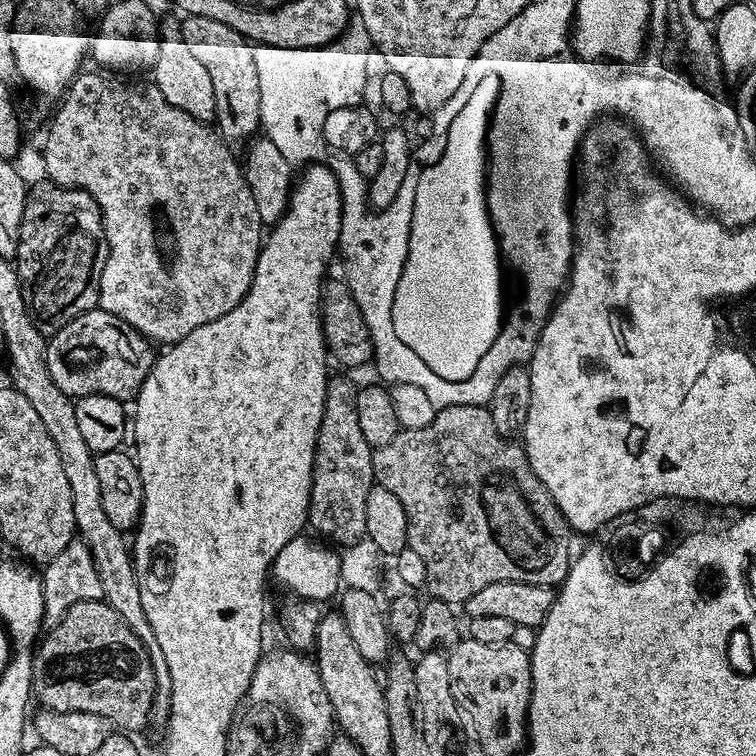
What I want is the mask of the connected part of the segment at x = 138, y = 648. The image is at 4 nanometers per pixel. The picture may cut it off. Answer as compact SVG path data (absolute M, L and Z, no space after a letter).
M91 600L90 602L74 602L74 606L70 606L70 610L66 610L66 614L62 618L62 622L58 622L58 626L54 626L50 631L39 641L38 647L32 658L32 690L35 699L45 708L54 710L55 712L85 712L86 714L98 714L102 719L107 720L109 725L118 727L125 733L133 734L139 728L144 728L150 724L152 720L152 710L156 703L156 675L154 674L154 666L152 659L144 643L138 638L138 634L134 632L122 620L118 614L118 610L114 610L108 605L108 601Z

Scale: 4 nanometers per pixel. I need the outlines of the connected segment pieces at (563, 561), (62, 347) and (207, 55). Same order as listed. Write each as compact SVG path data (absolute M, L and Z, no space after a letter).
M455 404L440 408L434 422L430 422L430 426L422 426L422 430L401 428L391 442L386 442L386 446L374 448L372 456L375 483L379 487L390 490L390 494L395 494L398 502L402 502L403 509L406 510L408 547L417 552L425 562L427 570L425 587L426 590L429 590L430 593L428 594L431 597L453 606L460 606L468 601L471 595L476 594L485 586L490 586L493 582L526 582L527 584L559 586L568 577L568 570L574 559L572 528L566 522L562 510L558 510L554 498L550 498L546 486L542 486L538 474L534 474L523 447L516 440L504 440L502 434L498 434L498 429L494 426L494 418L487 406Z
M99 306L84 312L74 318L66 326L62 326L54 334L47 337L44 349L46 350L46 368L50 370L50 378L54 378L54 386L62 390L62 394L73 398L82 396L109 396L121 402L135 401L140 393L142 382L150 374L154 363L153 341L143 336L134 326L122 322L114 314Z
M185 15L183 19L178 35L210 74L216 103L215 123L220 135L232 146L251 141L261 131L258 66L254 62L253 45L238 30L226 26L226 22L218 22L218 18Z

